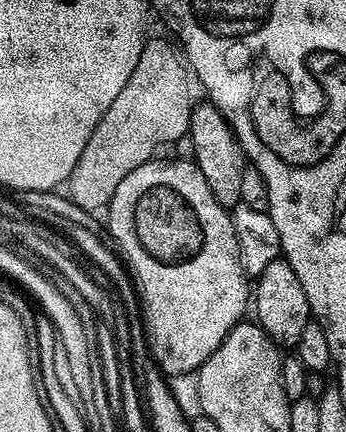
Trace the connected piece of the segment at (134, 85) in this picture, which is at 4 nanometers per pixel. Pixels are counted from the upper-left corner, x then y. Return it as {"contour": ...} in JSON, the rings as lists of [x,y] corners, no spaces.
{"contour":[[[153,36],[146,40],[139,64],[131,71],[131,79],[127,79],[115,103],[107,107],[95,131],[91,131],[91,139],[87,139],[83,155],[79,155],[79,163],[71,167],[67,196],[87,214],[96,215],[100,209],[101,212],[108,210],[115,187],[119,187],[135,167],[143,167],[143,163],[154,160],[160,145],[172,146],[189,132],[189,120],[195,108],[193,93],[189,90],[191,73],[174,42],[169,41]]]}

